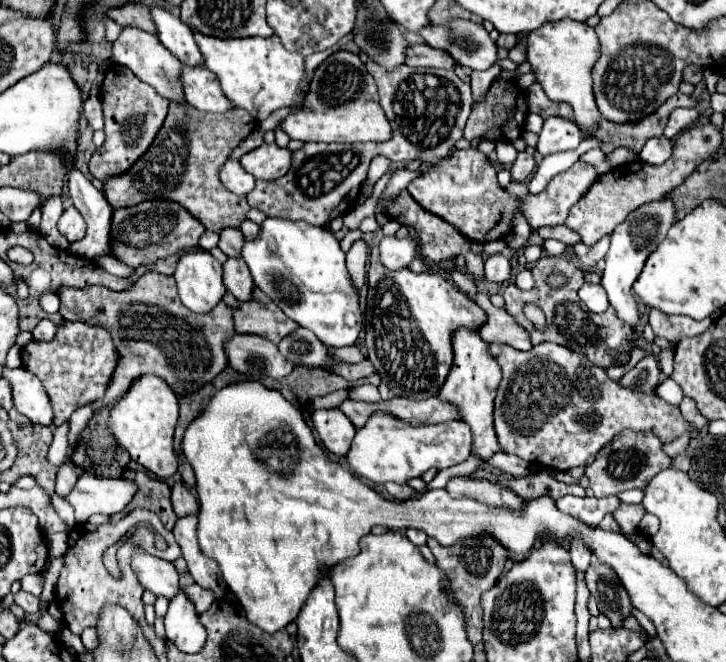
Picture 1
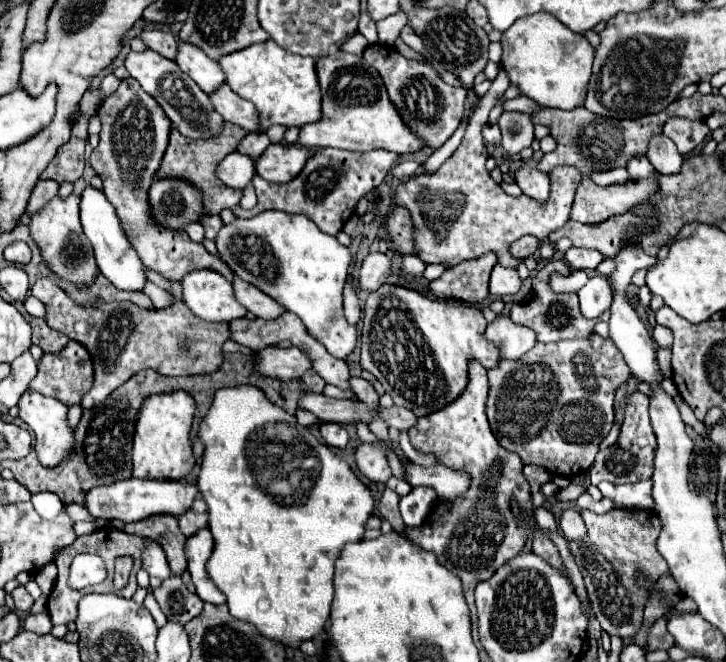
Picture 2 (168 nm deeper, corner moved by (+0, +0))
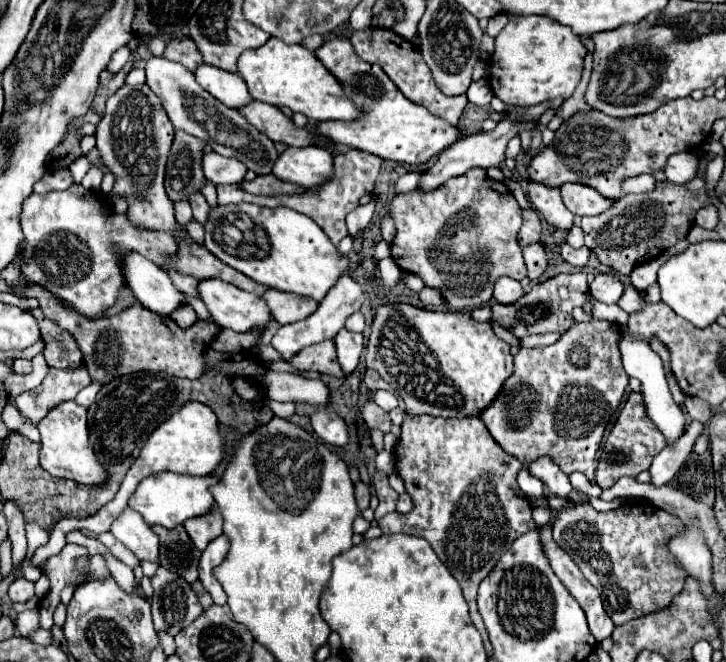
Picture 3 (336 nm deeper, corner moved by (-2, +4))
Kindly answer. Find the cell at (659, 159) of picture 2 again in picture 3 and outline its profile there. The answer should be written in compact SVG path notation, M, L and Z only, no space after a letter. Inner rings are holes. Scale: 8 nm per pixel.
M680 152L672 154L666 164L666 176L674 184L686 184L694 180L698 174L698 156L694 152Z

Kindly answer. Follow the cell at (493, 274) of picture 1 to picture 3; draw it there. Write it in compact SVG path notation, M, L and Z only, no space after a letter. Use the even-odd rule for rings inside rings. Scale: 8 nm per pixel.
M500 278L494 286L494 300L500 304L514 304L520 296L524 296L524 290L520 286L520 282L512 280L512 278Z

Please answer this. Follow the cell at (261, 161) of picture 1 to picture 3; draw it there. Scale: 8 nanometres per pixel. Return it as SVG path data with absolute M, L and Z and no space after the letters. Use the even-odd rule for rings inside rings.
M286 148L274 164L274 176L280 180L314 188L332 180L332 154L324 148Z

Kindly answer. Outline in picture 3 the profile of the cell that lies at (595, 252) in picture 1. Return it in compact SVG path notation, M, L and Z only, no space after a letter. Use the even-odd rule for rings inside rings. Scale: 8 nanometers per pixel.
M562 242L562 244L560 244L558 252L560 252L562 260L566 260L566 262L568 262L568 264L572 264L572 266L580 266L580 268L582 268L582 266L586 266L588 256L590 256L590 250L588 250L586 246L582 246L582 248L574 250L574 248L570 248L566 242Z

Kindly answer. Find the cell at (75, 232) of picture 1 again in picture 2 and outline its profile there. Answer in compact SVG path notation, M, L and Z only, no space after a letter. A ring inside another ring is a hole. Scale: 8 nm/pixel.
M68 196L66 200L52 198L50 204L46 204L46 208L42 208L34 216L30 216L30 232L32 232L32 238L36 240L36 244L40 246L46 264L50 264L50 268L58 276L62 276L64 280L76 282L76 284L88 284L94 280L98 266L94 262L92 246L80 226L78 202L80 202L78 196Z

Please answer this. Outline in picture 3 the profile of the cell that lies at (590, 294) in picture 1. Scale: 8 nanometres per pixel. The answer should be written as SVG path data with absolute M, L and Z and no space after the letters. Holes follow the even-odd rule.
M596 274L594 282L590 284L590 294L604 304L616 304L624 292L622 282L612 274Z

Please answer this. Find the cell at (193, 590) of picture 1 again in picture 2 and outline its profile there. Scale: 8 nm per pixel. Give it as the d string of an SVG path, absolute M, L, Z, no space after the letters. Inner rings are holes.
M170 576L164 580L162 586L154 590L154 598L160 604L162 612L168 614L168 620L180 624L196 618L204 608L204 602L182 584L180 576Z

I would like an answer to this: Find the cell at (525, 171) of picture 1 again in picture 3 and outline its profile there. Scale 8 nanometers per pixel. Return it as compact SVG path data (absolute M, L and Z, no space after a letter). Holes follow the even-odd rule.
M528 182L528 198L538 214L556 230L570 230L574 226L572 212L564 206L558 188L548 188L538 182Z

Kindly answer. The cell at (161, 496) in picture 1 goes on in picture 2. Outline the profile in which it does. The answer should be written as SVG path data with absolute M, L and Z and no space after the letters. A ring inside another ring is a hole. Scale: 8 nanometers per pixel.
M148 516L146 520L124 524L124 530L130 534L140 534L158 540L162 550L166 552L170 570L178 576L186 570L186 558L184 558L184 540L182 530L178 528L178 520L174 516Z

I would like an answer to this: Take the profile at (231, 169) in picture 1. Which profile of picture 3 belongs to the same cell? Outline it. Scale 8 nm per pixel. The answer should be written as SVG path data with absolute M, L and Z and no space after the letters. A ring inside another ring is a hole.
M208 152L202 158L202 170L212 184L240 184L246 174L246 166L236 158L226 158L216 152Z

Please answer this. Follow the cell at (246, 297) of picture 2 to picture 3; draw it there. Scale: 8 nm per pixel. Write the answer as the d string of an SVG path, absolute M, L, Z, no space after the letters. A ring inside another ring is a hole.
M268 290L262 298L266 300L274 320L280 324L292 324L304 320L318 308L316 300L308 300L304 296L296 296L280 290Z

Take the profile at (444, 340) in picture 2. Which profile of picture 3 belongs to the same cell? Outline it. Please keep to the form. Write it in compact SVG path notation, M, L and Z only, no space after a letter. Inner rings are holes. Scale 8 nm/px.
M392 304L392 306L380 306L374 316L372 334L370 334L370 340L366 346L366 366L378 370L380 376L400 394L400 398L406 404L406 412L410 416L430 414L430 416L442 416L442 418L466 418L466 416L480 416L480 412L484 412L484 408L488 404L492 404L492 400L496 400L504 380L508 380L508 376L512 376L512 372L514 372L514 356L510 354L510 346L494 334L494 330L488 322L474 322L468 312L466 314L464 312L430 312L430 310L410 306L410 304Z

